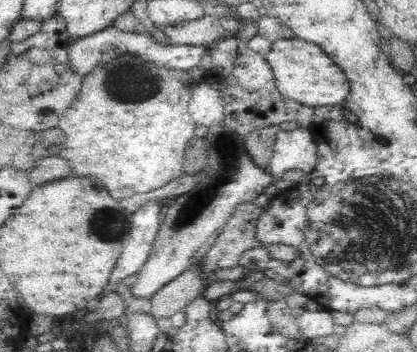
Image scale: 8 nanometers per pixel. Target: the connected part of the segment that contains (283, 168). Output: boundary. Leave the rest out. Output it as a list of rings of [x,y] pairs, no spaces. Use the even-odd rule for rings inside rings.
[[[297,127],[291,131],[279,130],[268,172],[273,175],[273,184],[280,191],[285,191],[297,184],[281,178],[287,171],[302,170],[310,174],[318,161],[318,147],[308,129]]]

